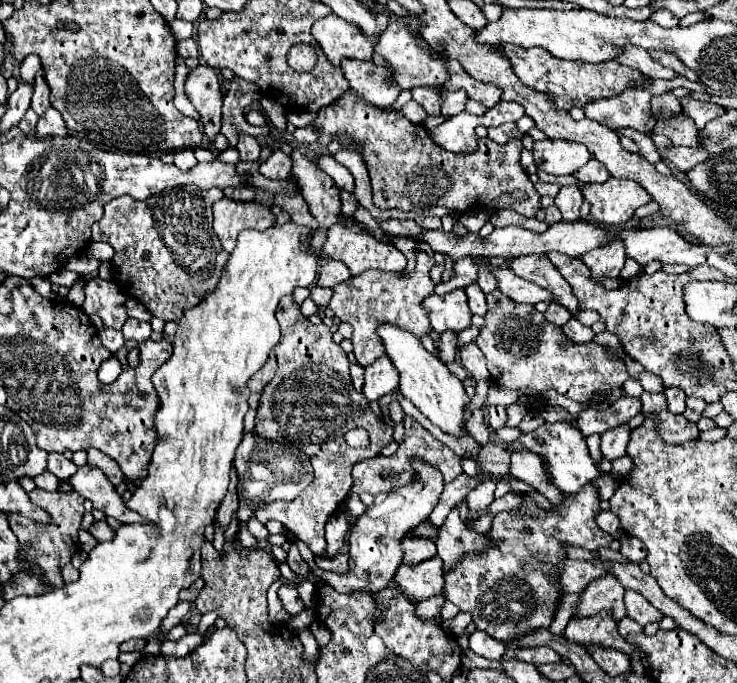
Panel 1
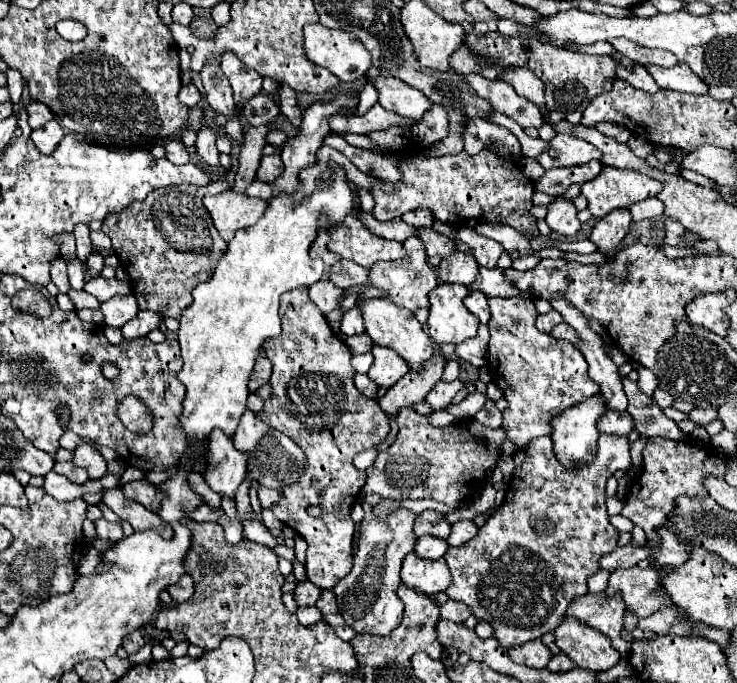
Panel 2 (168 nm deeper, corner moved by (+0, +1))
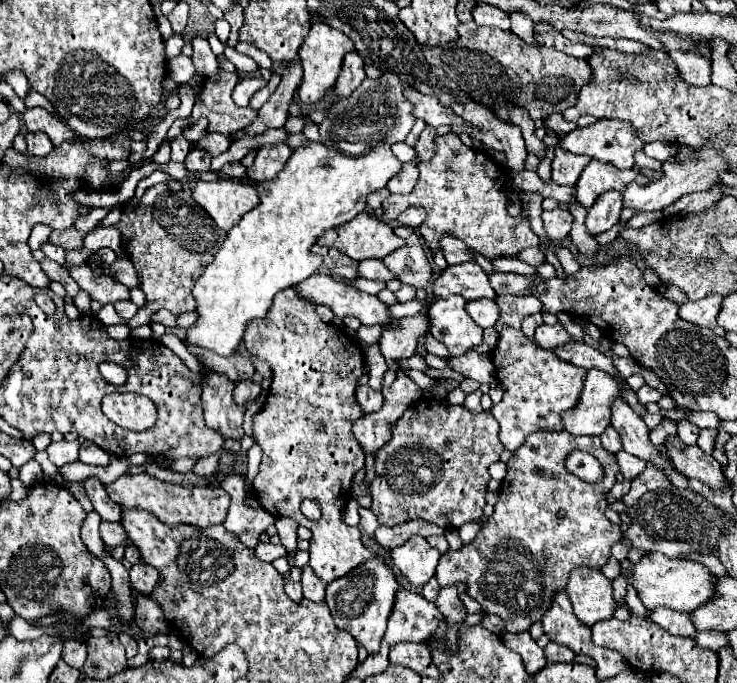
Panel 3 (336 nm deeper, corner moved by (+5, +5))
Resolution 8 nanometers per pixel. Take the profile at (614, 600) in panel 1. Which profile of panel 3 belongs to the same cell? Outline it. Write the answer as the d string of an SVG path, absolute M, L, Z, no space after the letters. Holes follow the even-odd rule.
M645 554L639 564L635 564L633 574L633 586L647 610L653 610L657 606L667 606L673 610L685 610L693 612L695 608L711 602L717 598L717 590L713 586L715 574L697 560L675 560L667 558L665 554Z

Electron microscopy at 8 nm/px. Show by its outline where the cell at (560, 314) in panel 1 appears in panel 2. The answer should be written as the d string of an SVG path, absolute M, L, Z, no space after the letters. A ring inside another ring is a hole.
M550 310L548 314L540 314L538 318L536 318L536 328L540 330L540 332L550 332L556 324L560 324L562 322L562 316L556 312L556 310Z

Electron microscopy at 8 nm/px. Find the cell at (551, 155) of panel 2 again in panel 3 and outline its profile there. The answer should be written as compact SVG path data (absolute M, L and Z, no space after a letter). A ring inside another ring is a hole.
M597 120L591 126L577 128L563 136L561 148L573 152L573 154L585 154L589 158L597 158L601 162L613 162L621 168L633 168L635 166L635 152L643 150L643 140L639 138L637 130L629 122L621 120Z

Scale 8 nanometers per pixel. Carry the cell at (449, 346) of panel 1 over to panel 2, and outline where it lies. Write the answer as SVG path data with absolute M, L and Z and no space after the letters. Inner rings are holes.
M434 354L434 360L426 362L426 370L424 374L406 374L404 378L400 378L400 382L396 386L392 386L384 398L380 398L380 408L392 416L398 414L400 408L410 406L414 402L424 402L426 394L432 390L432 386L442 378L444 366L446 366L446 358L442 354Z

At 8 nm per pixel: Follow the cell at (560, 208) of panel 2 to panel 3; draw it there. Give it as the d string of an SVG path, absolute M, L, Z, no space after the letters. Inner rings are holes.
M555 208L555 210L545 210L541 214L543 218L543 228L549 236L551 242L563 242L571 230L571 222L573 222L573 216L563 210L563 208Z

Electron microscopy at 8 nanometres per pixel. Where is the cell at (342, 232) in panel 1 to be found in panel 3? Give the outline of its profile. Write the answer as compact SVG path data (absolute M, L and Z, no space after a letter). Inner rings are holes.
M361 212L357 218L353 218L353 222L327 230L317 244L337 248L349 258L361 262L367 258L383 258L389 252L405 246L405 240L395 236L387 222Z

